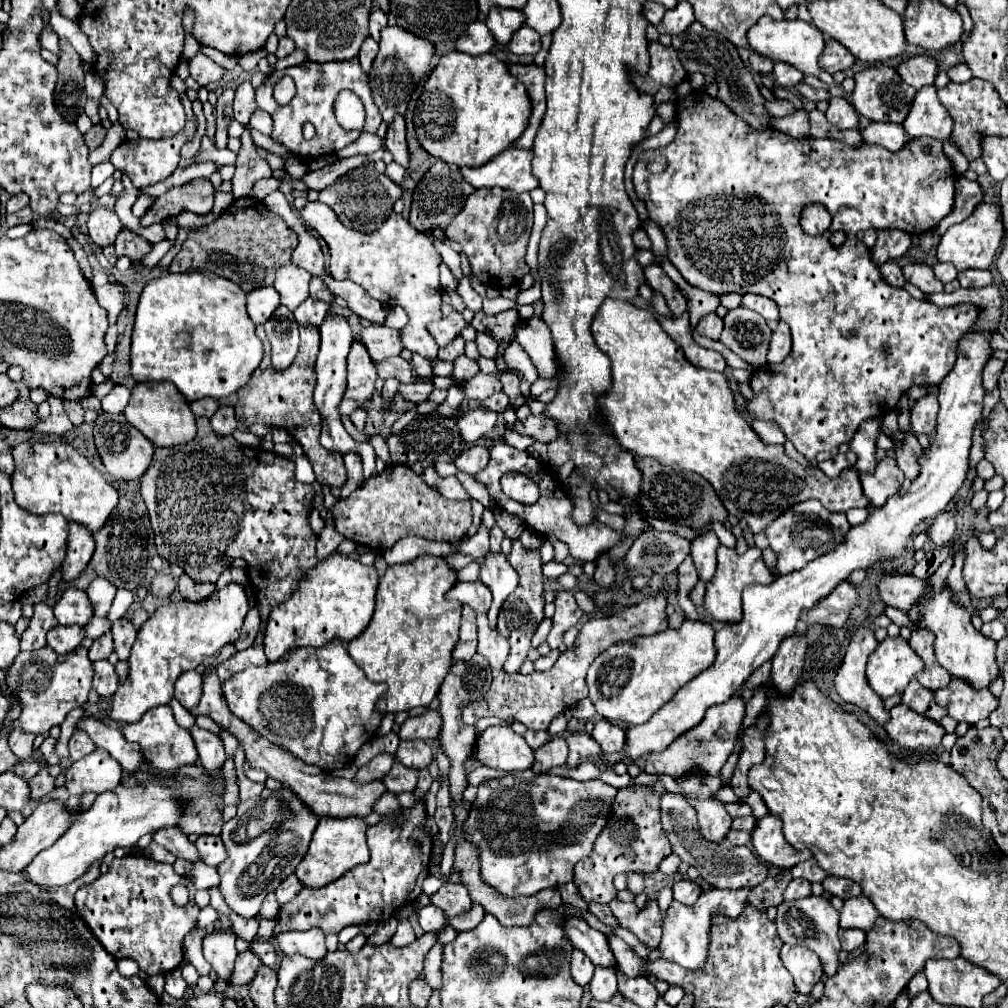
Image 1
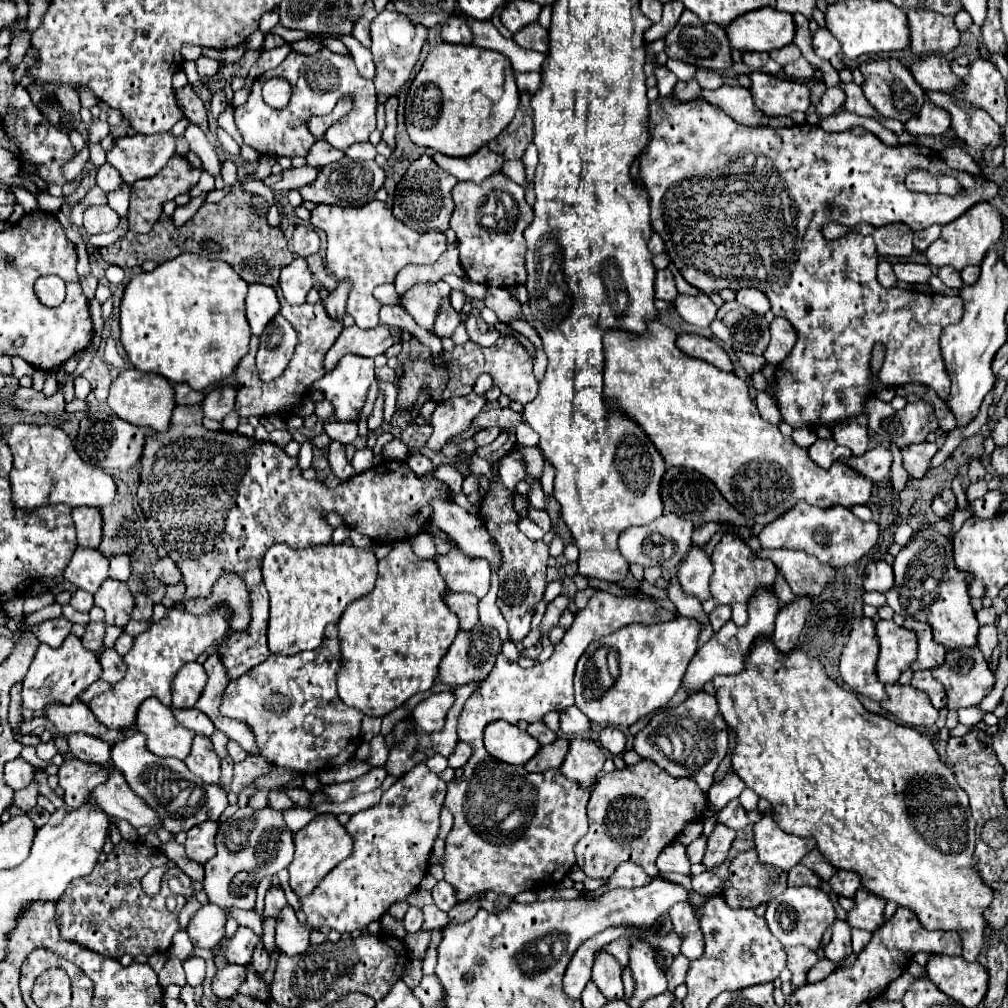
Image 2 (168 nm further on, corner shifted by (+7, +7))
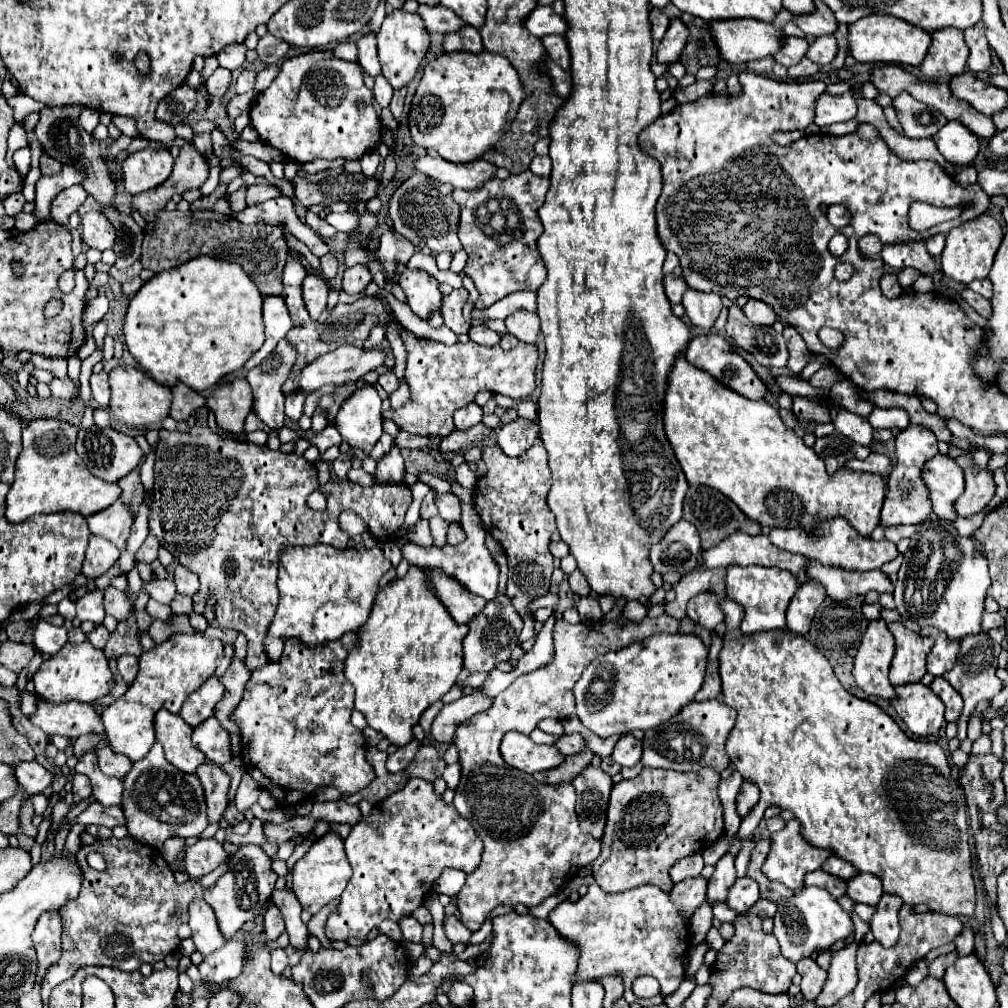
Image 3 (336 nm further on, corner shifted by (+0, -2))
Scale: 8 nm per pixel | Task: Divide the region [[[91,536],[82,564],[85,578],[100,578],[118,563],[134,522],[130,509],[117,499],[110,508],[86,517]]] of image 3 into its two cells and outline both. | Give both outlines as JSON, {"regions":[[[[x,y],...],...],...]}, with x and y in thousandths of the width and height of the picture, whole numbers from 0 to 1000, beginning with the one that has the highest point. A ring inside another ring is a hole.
{"regions":[[[[116,495],[109,504],[85,513],[91,532],[105,534],[121,549],[127,544],[126,536],[133,518],[129,505]]],[[[89,532],[85,544],[85,552],[81,560],[81,569],[84,573],[99,573],[117,559],[118,545],[105,534]]]]}

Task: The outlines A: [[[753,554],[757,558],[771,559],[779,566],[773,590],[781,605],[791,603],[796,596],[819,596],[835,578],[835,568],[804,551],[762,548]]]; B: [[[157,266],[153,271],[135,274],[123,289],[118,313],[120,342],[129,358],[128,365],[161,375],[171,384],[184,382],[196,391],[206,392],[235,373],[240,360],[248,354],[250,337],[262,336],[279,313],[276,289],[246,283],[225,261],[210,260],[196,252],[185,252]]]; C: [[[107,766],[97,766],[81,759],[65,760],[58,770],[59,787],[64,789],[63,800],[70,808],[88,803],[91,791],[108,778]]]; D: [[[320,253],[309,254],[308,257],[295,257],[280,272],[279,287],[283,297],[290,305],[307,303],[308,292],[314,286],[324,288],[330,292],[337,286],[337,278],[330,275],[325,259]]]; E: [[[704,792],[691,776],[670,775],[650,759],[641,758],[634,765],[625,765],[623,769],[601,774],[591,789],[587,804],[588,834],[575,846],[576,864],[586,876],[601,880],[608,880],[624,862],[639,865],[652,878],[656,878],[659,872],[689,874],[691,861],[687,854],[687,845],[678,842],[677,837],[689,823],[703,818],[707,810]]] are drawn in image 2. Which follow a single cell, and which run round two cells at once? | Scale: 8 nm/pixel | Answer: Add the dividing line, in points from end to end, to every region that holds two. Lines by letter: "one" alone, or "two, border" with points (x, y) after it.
A: two, border (780, 569), (780, 573), (795, 596)
B: two, border (249, 284), (244, 300), (244, 310), (248, 326), (253, 334)
C: one
D: two, border (305, 257), (309, 271), (315, 285)
E: two, border (676, 840), (674, 839), (670, 842), (657, 855), (656, 865), (659, 871)

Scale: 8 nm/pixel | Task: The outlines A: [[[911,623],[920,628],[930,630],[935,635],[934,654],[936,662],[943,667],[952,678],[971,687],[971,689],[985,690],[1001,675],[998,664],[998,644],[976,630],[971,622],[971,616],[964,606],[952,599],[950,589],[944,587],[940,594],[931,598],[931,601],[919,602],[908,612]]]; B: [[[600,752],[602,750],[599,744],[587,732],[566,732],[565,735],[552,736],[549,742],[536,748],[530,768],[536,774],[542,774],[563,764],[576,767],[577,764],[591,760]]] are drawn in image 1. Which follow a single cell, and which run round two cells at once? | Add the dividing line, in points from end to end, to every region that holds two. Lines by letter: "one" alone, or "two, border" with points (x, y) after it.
A: one
B: two, border (565, 735), (567, 747), (566, 763)

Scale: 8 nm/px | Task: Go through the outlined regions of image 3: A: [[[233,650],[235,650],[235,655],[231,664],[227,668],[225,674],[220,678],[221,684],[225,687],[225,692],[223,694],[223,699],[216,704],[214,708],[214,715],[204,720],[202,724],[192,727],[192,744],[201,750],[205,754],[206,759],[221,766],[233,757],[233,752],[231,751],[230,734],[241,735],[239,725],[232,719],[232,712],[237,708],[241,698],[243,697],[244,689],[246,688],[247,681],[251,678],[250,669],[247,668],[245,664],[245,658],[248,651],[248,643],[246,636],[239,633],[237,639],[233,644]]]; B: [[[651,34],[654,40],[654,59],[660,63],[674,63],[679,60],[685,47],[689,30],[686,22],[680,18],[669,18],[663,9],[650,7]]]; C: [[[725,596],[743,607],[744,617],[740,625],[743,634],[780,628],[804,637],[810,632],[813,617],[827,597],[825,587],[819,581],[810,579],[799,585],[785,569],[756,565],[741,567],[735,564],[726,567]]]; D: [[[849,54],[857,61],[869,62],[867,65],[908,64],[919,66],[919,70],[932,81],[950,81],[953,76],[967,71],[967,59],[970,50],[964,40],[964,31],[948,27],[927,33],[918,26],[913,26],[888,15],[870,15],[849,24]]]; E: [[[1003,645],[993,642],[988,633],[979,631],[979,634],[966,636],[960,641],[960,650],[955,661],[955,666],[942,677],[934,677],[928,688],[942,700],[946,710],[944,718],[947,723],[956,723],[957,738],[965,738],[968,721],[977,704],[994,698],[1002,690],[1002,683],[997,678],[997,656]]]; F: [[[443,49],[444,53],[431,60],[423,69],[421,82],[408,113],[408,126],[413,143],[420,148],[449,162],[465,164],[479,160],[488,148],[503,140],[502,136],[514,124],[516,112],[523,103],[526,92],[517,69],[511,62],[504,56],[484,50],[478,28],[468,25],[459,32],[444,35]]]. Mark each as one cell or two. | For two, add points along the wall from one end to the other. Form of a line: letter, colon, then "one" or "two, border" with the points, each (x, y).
A: two, border (214, 714), (218, 723), (229, 735)
B: two, border (670, 20), (664, 36), (656, 45)
C: two, border (800, 585), (792, 595), (785, 612), (786, 628)
D: two, border (930, 33), (929, 48), (919, 66)
E: two, border (942, 676), (961, 696), (963, 702), (960, 713), (955, 720), (956, 722)
F: two, border (483, 51), (472, 53), (470, 51), (455, 50), (444, 53)

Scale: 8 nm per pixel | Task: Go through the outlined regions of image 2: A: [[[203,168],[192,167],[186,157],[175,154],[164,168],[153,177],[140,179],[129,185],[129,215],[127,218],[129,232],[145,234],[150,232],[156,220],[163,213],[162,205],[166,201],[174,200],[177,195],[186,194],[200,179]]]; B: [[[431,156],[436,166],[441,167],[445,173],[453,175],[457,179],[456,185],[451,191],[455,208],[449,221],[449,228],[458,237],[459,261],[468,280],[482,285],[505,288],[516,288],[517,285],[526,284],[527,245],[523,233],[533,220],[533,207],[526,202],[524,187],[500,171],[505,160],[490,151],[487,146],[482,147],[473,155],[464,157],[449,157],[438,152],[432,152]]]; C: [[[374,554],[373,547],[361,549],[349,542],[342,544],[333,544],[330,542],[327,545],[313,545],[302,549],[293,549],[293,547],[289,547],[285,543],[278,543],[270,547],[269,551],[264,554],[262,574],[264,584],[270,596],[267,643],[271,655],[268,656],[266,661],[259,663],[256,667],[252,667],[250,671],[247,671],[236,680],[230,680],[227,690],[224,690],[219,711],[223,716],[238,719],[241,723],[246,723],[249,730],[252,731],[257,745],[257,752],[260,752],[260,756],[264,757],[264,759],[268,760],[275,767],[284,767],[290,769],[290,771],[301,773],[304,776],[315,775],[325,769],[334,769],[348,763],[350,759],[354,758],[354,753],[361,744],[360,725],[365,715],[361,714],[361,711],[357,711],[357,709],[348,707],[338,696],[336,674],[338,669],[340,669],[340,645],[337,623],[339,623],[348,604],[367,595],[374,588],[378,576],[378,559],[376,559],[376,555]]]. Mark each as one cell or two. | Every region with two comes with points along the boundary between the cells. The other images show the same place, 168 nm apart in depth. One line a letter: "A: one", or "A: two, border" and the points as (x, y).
A: one
B: two, border (500, 172), (493, 172), (477, 183), (470, 181), (457, 182)
C: two, border (336, 624), (331, 623), (324, 630), (322, 641), (315, 649), (295, 654), (271, 654)

